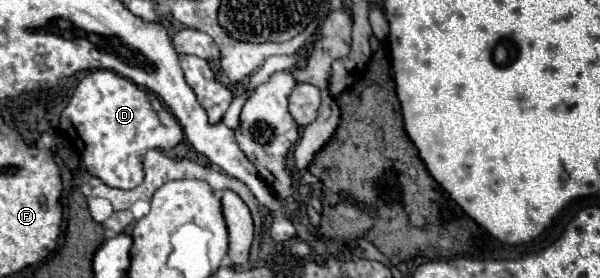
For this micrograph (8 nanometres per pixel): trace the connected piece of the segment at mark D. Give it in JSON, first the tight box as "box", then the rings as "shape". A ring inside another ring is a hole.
{"box":[60,70,182,190],"shape":[[[94,70],[80,80],[60,114],[60,130],[82,154],[86,172],[100,178],[106,186],[120,190],[141,184],[142,162],[148,150],[170,150],[182,140],[182,128],[176,118],[162,104],[154,104],[148,92],[112,70]]]}

